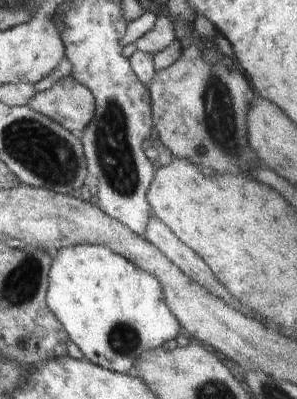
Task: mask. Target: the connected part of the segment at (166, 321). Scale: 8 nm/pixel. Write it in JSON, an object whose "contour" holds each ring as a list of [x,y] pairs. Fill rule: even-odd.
{"contour":[[[83,244],[58,249],[48,273],[47,305],[63,325],[70,340],[95,365],[120,374],[130,373],[143,352],[161,348],[181,331],[177,318],[170,312],[158,279],[139,269],[111,248],[99,244]]]}

